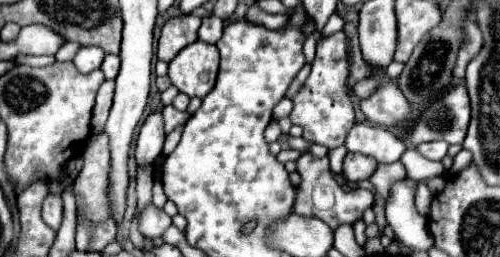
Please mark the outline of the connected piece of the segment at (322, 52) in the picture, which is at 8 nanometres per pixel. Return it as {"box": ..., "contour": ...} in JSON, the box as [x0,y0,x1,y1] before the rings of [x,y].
{"box":[289,32,355,148],"contour":[[[345,32],[331,34],[317,40],[317,54],[311,64],[311,74],[305,80],[303,88],[293,96],[293,112],[289,114],[291,122],[303,128],[303,138],[325,148],[337,148],[345,142],[347,132],[355,124],[355,110],[351,100],[349,86],[349,66],[347,66],[347,48]]]}

